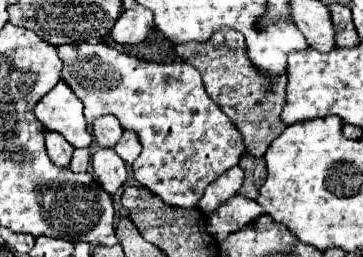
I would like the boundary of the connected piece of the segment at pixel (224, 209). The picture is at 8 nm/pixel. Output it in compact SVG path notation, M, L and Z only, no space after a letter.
M244 196L228 198L224 204L220 204L212 214L208 214L208 234L212 234L216 240L224 240L224 236L244 228L252 220L260 218L264 214L264 208L248 200Z

